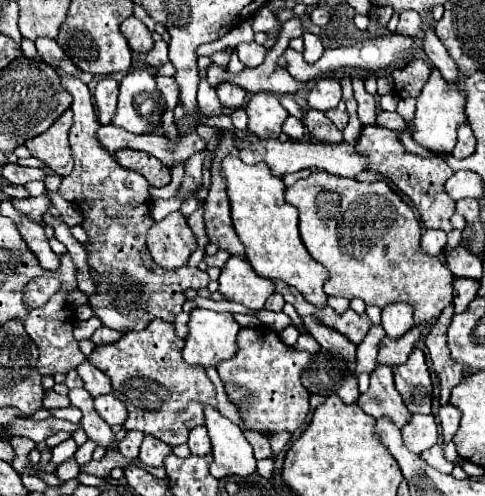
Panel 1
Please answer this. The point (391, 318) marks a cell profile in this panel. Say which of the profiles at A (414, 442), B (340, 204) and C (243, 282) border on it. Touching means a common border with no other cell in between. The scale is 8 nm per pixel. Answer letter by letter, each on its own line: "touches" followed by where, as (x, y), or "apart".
A: apart
B: touches (405, 303)
C: apart

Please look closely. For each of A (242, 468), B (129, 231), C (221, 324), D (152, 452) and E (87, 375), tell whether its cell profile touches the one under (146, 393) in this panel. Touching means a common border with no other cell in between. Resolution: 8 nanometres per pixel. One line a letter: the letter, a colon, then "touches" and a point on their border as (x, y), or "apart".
A: touches (204, 409)
B: touches (148, 324)
C: touches (186, 361)
D: touches (159, 439)
E: touches (103, 373)

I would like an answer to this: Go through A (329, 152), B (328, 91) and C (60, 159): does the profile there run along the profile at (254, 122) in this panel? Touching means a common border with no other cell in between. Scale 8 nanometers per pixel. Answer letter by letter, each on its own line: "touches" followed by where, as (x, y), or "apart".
A: touches (262, 139)
B: apart
C: apart

